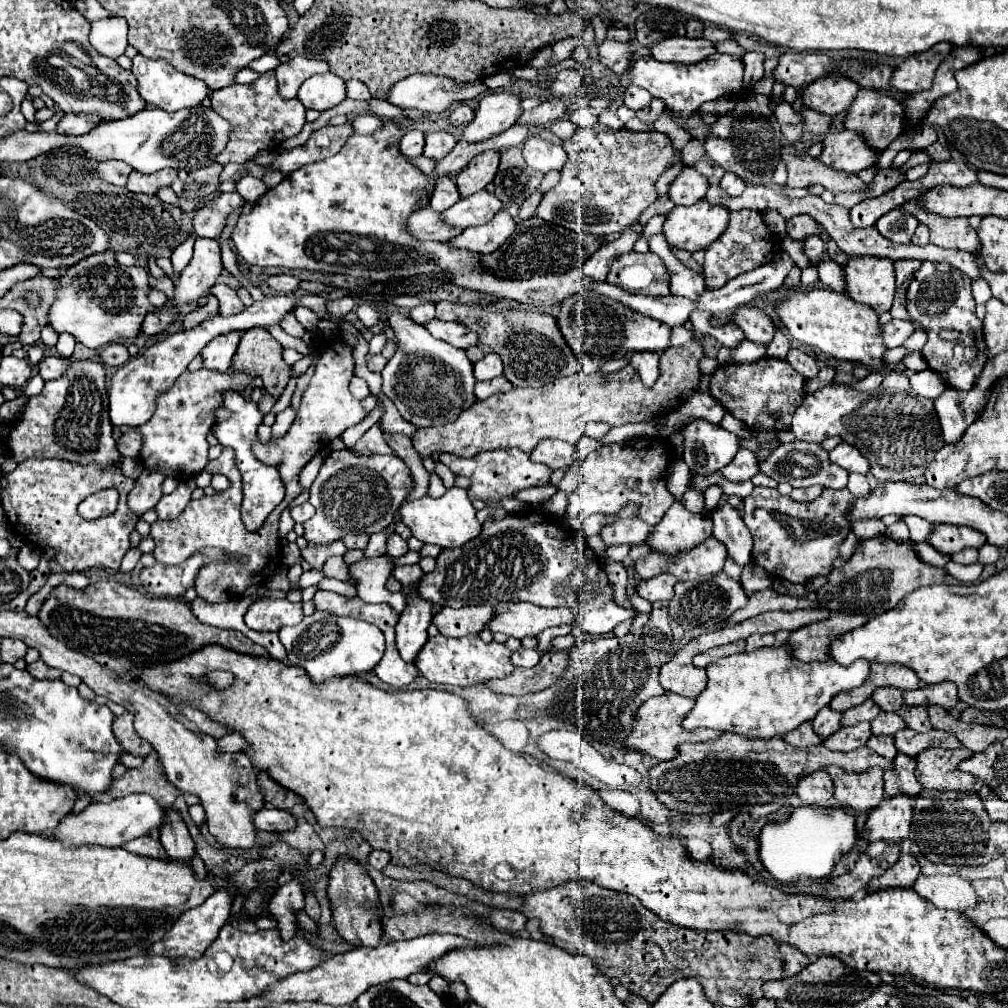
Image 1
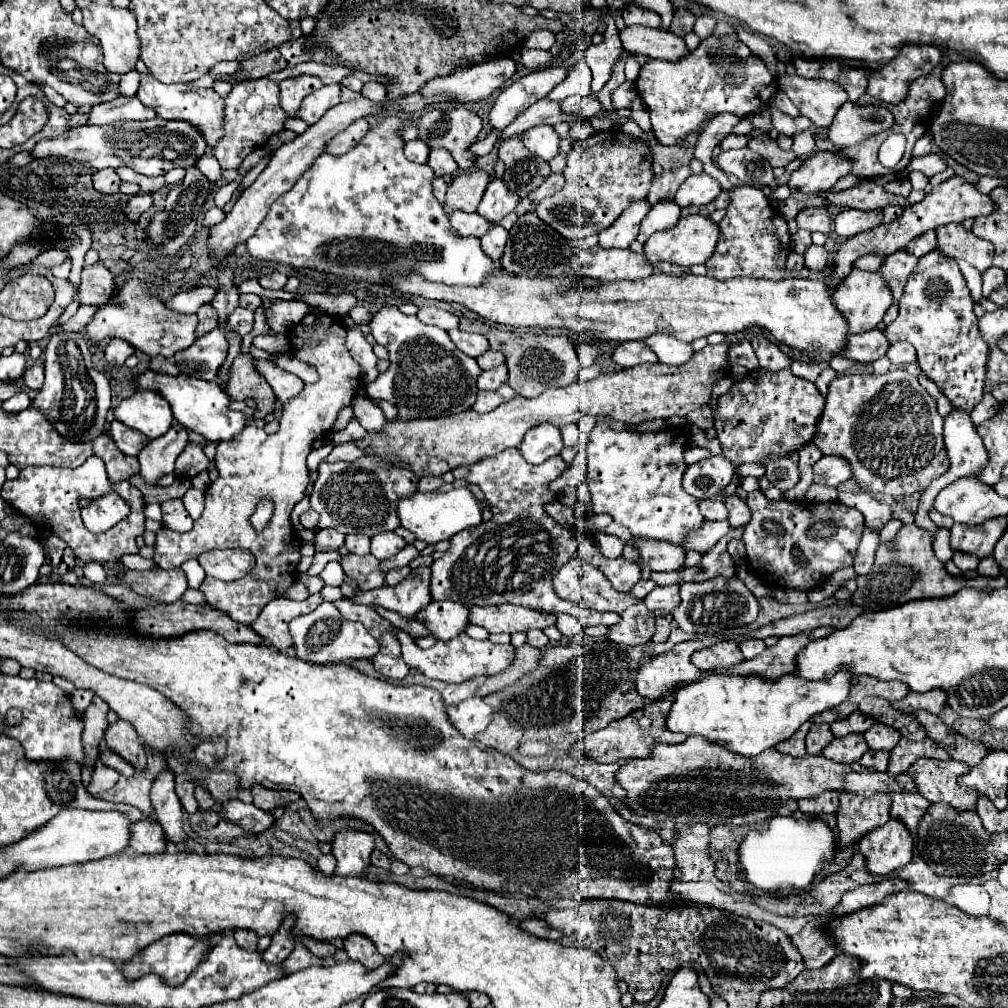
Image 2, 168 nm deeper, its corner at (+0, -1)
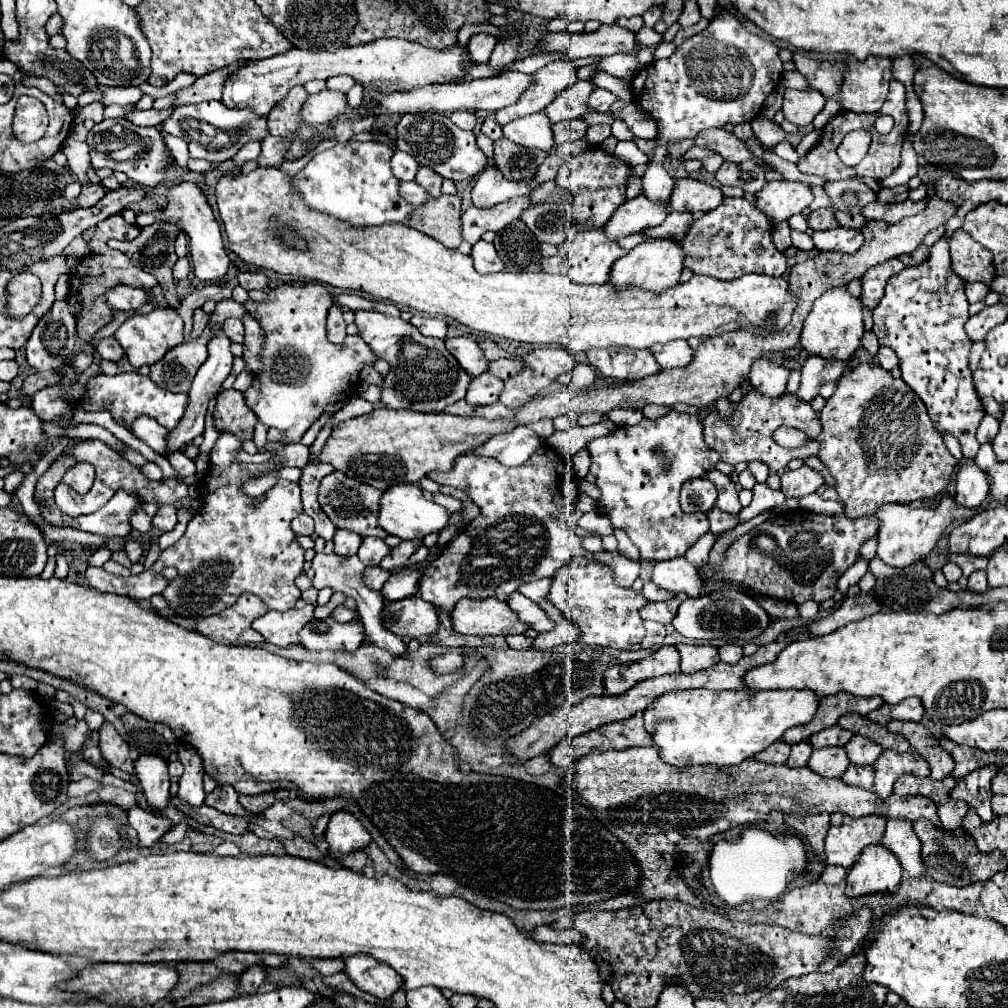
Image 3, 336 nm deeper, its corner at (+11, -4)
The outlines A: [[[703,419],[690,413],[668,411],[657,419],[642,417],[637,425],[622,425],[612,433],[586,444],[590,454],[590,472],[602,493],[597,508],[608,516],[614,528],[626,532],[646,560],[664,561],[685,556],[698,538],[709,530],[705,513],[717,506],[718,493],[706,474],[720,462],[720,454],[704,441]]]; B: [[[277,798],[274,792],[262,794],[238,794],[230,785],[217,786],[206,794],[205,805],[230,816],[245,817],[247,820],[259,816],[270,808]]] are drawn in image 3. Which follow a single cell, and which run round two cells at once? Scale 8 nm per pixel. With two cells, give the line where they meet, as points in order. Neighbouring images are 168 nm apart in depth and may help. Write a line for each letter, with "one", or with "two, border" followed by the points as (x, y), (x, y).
A: two, border (705, 478), (688, 480), (681, 487), (678, 498), (684, 512), (704, 514)
B: two, border (239, 794), (238, 801), (253, 815)

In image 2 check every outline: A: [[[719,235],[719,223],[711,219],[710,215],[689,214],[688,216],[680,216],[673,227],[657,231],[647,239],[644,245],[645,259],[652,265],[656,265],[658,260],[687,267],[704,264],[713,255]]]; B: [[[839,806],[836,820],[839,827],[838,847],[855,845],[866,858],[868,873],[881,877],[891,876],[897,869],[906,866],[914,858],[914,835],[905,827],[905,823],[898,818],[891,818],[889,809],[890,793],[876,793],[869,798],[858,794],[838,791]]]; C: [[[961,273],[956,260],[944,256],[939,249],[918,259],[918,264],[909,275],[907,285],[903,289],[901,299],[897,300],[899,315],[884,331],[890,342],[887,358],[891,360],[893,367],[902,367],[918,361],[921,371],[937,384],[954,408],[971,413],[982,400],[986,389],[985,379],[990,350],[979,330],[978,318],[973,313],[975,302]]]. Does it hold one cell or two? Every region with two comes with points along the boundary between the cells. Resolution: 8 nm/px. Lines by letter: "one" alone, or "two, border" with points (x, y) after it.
A: one
B: two, border (889, 816), (883, 825), (870, 829), (854, 844)
C: two, border (890, 343), (900, 340), (909, 342), (914, 347), (917, 360)

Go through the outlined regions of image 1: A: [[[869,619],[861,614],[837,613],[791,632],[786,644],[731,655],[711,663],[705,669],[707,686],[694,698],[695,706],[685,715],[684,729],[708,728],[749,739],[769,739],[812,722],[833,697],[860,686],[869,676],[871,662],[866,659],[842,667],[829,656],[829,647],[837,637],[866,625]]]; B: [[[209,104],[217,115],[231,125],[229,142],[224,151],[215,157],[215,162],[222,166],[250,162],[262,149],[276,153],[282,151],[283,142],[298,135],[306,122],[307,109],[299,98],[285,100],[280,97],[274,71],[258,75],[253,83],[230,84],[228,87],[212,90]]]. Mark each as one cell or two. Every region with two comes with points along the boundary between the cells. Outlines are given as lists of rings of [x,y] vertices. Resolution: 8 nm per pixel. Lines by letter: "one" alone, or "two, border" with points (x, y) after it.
A: two, border (785, 645), (790, 649), (790, 654), (794, 658), (804, 662), (829, 660)
B: one

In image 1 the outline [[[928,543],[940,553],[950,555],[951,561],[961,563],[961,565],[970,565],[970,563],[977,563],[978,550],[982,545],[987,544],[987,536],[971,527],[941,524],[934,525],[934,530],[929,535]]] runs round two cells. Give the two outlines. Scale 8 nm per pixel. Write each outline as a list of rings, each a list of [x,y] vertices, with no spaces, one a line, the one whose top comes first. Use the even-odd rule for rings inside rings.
[[[941,524],[934,525],[928,543],[940,553],[954,555],[967,548],[979,550],[987,544],[987,536],[971,527]]]
[[[974,548],[963,549],[954,555],[950,555],[950,559],[955,563],[961,563],[961,565],[970,565],[970,563],[977,563],[978,550]]]

